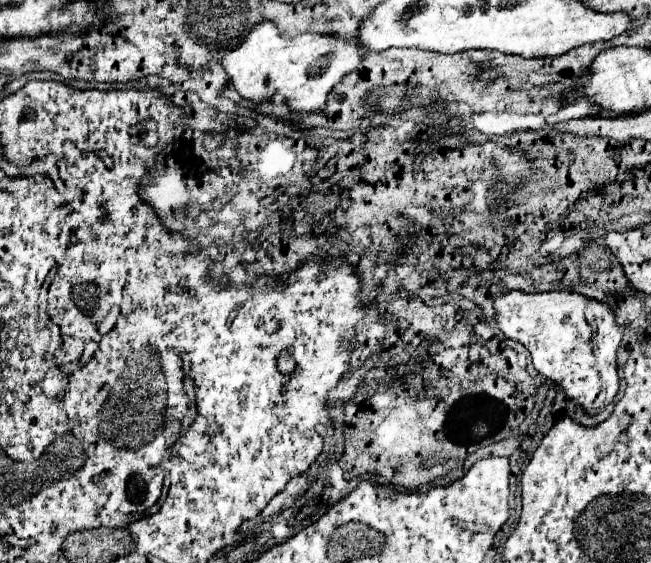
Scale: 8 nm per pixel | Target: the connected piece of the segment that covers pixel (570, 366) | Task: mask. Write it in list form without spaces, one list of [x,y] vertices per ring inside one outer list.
[[[515,290],[515,292],[507,292],[505,296],[497,296],[493,306],[497,310],[495,320],[497,320],[499,330],[507,338],[521,342],[529,350],[535,370],[541,376],[553,380],[557,386],[561,386],[567,400],[573,400],[587,414],[597,414],[603,406],[607,406],[615,398],[619,390],[615,354],[623,336],[623,328],[615,324],[615,318],[607,304],[601,304],[597,300],[591,300],[573,292],[527,294],[527,292]]]

